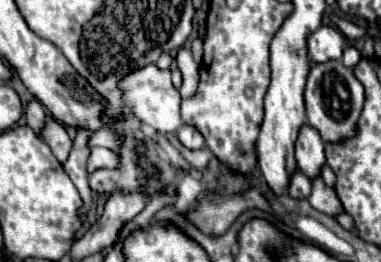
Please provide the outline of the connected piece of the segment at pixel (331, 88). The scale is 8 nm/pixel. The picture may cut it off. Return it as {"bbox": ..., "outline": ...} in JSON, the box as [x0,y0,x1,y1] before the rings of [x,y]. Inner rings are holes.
{"bbox":[305,61,363,143],"outline":[[[327,61],[311,65],[307,87],[305,87],[305,107],[307,107],[307,123],[319,131],[323,143],[341,143],[343,139],[351,139],[359,129],[359,115],[363,111],[363,85],[355,77],[353,69],[345,67],[341,61]]]}

